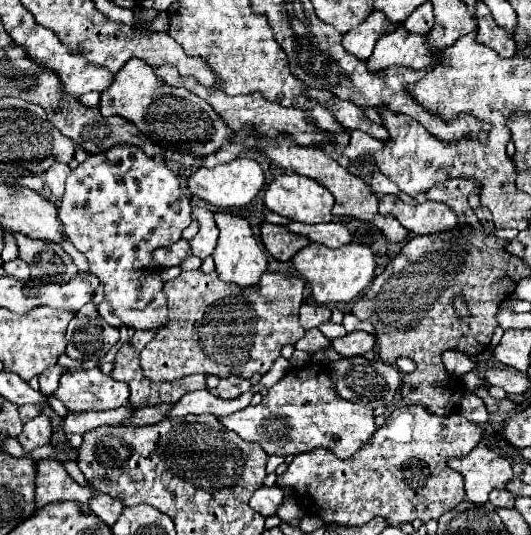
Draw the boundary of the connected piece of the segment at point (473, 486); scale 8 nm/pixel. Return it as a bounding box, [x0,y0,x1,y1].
[447,443,513,503]

